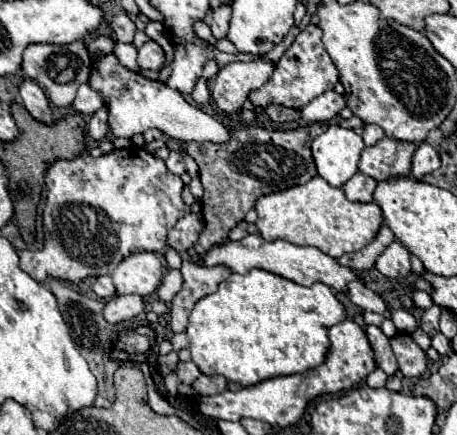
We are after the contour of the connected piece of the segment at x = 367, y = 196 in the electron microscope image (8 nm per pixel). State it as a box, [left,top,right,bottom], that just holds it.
[341,173,377,203]

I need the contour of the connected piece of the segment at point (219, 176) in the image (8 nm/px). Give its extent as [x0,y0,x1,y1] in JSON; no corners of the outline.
[185,125,317,265]

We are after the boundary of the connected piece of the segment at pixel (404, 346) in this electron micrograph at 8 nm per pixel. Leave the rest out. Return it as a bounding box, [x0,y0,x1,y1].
[391,333,427,377]

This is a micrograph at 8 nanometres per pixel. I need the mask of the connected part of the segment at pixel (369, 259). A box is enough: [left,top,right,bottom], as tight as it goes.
[337,225,395,271]

